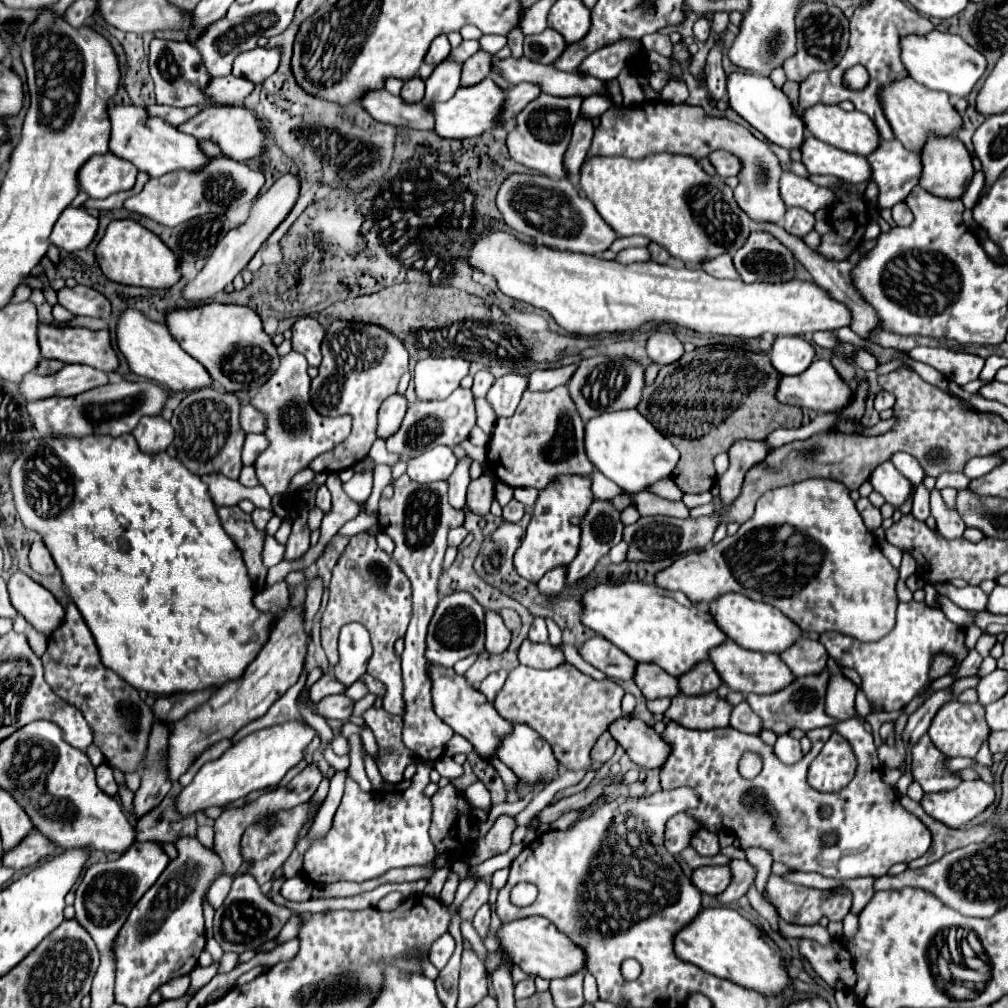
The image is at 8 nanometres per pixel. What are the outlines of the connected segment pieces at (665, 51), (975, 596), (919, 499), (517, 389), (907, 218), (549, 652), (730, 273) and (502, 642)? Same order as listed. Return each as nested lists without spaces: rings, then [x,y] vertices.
[[[657,32],[657,34],[651,34],[651,36],[643,36],[641,44],[643,44],[645,50],[655,50],[661,56],[667,56],[667,58],[673,56],[673,44],[671,44],[667,34],[659,34]]]
[[[935,582],[931,586],[937,590],[937,594],[947,596],[951,602],[955,602],[963,610],[979,612],[979,610],[985,610],[987,606],[987,594],[979,586],[955,588],[953,584],[941,584],[941,582]]]
[[[921,484],[913,496],[913,516],[917,520],[927,520],[929,516],[929,490],[926,489],[924,484]]]
[[[505,374],[495,380],[487,400],[495,408],[497,416],[511,416],[521,400],[521,394],[527,388],[527,378],[519,374]]]
[[[905,202],[895,204],[895,208],[891,208],[891,212],[893,212],[893,220],[895,220],[897,226],[911,226],[913,214],[911,214],[911,210],[907,208]]]
[[[529,640],[523,642],[521,650],[519,650],[519,662],[531,668],[557,668],[565,662],[565,656],[561,650],[553,648],[551,644],[533,644]]]
[[[721,254],[721,256],[715,256],[715,258],[707,258],[701,262],[701,268],[715,276],[715,278],[739,278],[739,274],[735,272],[735,266],[731,264],[731,256],[729,254]]]
[[[487,612],[485,626],[487,626],[485,650],[489,654],[501,654],[501,652],[505,652],[509,648],[509,644],[511,644],[511,632],[505,628],[501,616],[497,612]]]

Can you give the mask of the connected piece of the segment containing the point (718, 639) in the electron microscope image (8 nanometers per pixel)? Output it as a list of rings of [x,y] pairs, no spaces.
[[[645,582],[597,584],[595,588],[589,588],[583,592],[581,606],[583,606],[581,624],[585,628],[591,628],[599,636],[607,638],[611,644],[615,644],[619,650],[623,650],[635,662],[655,662],[671,676],[681,676],[699,660],[707,660],[709,650],[727,640],[727,636],[717,628],[717,624],[709,612],[697,610],[697,606],[683,592],[671,592],[671,590],[659,588],[655,584],[645,584]]]

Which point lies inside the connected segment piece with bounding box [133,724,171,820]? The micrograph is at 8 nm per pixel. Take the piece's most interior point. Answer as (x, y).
(154, 785)

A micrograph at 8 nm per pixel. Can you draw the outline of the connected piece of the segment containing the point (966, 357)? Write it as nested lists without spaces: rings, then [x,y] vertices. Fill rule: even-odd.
[[[915,346],[909,356],[913,360],[925,362],[939,370],[943,376],[947,376],[953,382],[967,384],[971,380],[977,380],[985,364],[984,358],[967,352],[955,352],[949,348],[929,348],[929,346]]]

